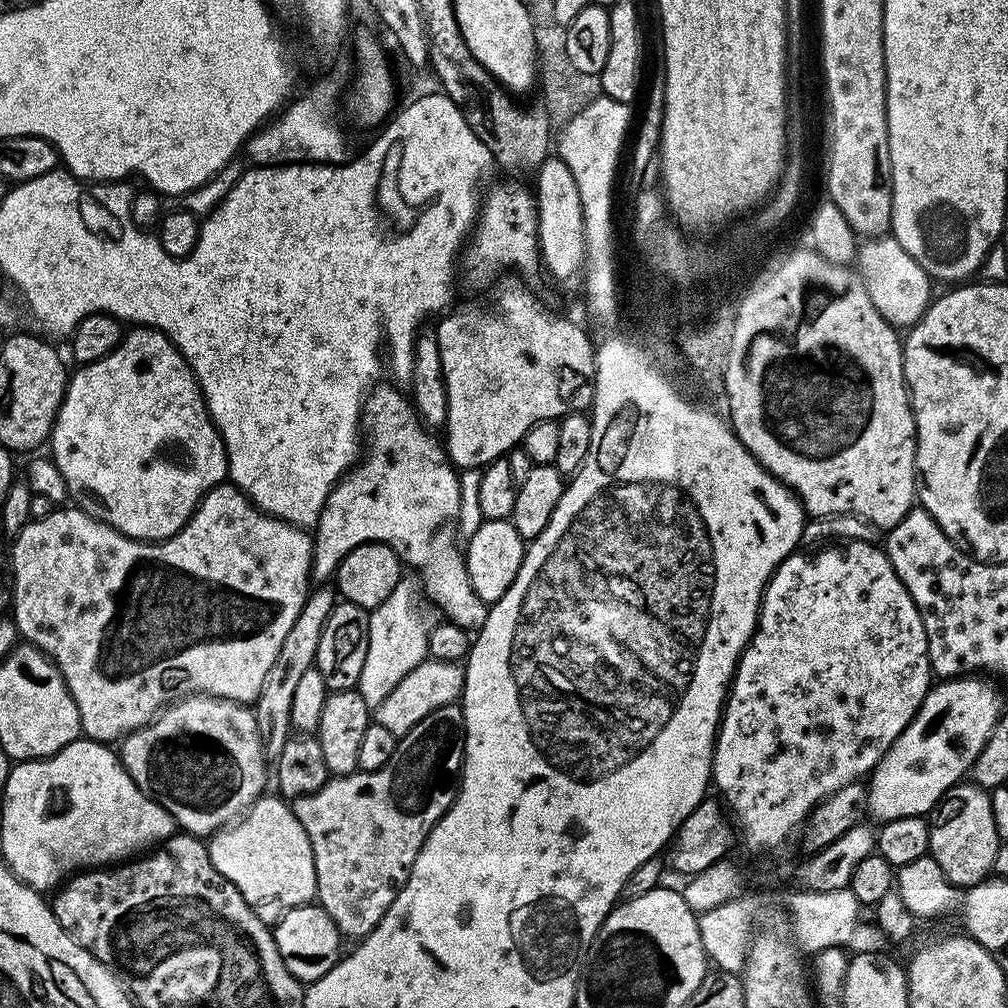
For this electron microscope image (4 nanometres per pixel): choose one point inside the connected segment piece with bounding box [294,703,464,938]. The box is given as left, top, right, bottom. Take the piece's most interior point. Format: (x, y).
(366, 829)

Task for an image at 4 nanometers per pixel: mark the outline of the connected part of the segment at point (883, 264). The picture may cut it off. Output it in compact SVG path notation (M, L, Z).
M885 234L865 239L858 248L858 271L861 282L866 286L866 294L870 294L870 302L874 302L878 314L882 314L885 322L893 328L911 329L924 317L934 296L933 281L922 270L922 266L918 266L918 262L914 262L914 258L902 250L895 236Z

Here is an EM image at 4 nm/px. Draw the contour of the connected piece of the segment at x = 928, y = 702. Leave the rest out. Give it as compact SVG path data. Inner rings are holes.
M969 674L959 678L948 678L940 682L940 685L937 683L929 687L916 717L908 723L906 730L902 730L902 734L889 746L887 754L876 763L870 773L866 784L866 812L869 817L872 815L874 819L880 820L879 822L887 822L903 816L924 816L931 813L940 801L947 797L949 790L971 773L978 754L982 754L1002 715L1000 696L996 693L995 686L987 684L984 680L987 679Z

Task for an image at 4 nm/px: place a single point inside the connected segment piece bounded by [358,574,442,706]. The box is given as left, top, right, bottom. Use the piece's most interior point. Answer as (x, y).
(400, 628)

